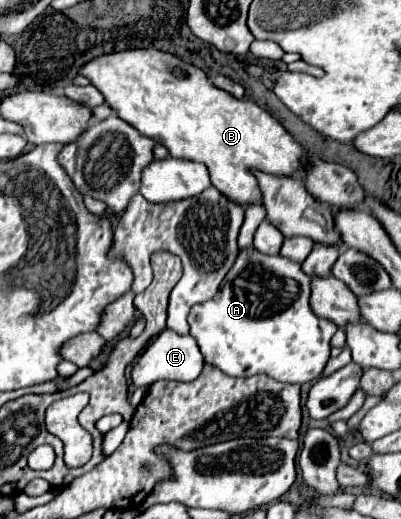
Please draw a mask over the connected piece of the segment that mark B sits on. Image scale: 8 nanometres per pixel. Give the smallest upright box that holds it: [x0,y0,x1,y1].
[80,48,306,206]

